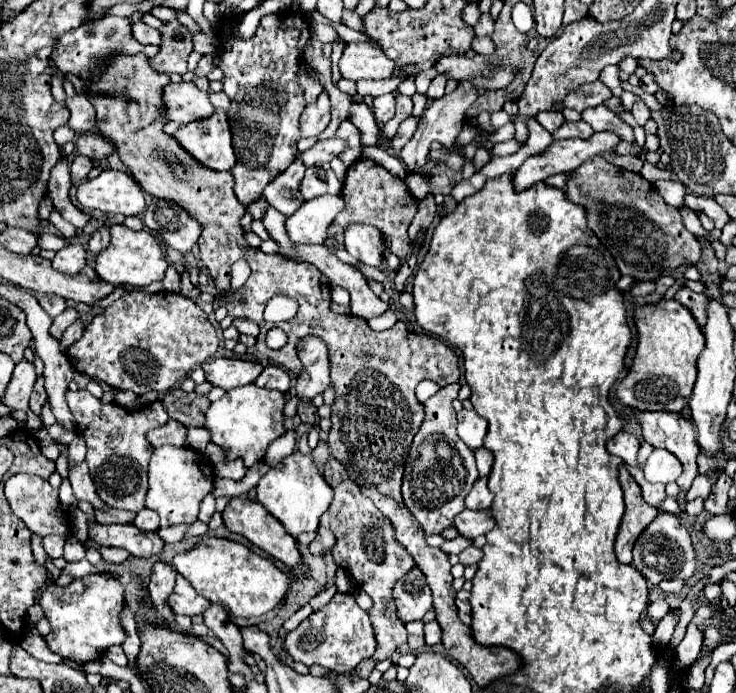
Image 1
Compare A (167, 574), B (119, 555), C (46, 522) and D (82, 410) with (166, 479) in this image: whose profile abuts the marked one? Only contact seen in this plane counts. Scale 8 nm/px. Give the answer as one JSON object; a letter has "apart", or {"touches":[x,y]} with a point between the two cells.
{"A":"apart","B":"apart","C":"apart","D":{"touches":[147,477]}}

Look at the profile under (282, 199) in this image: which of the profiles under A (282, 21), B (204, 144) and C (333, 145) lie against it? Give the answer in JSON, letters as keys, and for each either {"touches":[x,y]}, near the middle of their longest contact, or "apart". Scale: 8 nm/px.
{"A":{"touches":[278,175]},"B":"apart","C":{"touches":[302,162]}}

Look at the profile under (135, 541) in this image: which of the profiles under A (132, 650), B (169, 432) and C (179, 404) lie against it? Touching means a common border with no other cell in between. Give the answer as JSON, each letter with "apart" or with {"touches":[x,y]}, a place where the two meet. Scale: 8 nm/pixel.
{"A":"apart","B":"apart","C":"apart"}

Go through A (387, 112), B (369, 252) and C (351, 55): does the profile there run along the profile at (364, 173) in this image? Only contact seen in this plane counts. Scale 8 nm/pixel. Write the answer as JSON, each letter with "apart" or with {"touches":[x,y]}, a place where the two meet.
{"A":"apart","B":{"touches":[362,223]},"C":"apart"}

